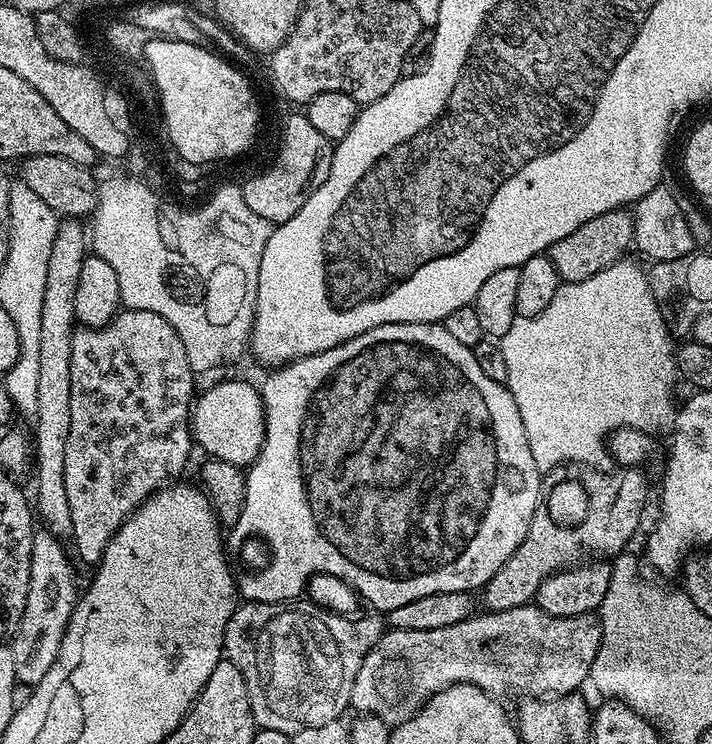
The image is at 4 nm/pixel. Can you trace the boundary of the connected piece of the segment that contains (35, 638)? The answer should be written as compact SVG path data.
M47 530L37 531L32 538L30 586L24 616L20 619L16 635L10 641L14 650L14 674L21 685L35 686L42 682L42 678L46 678L50 666L54 666L54 658L58 658L60 640L72 617L71 611L66 610L74 600L71 588L72 568L68 565L68 556L60 544L63 544L61 537L53 536Z

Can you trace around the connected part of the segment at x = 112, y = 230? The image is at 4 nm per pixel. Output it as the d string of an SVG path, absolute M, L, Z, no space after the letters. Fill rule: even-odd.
M123 175L112 176L99 185L100 198L90 217L91 251L110 262L114 274L118 274L121 305L150 310L166 318L178 338L182 338L182 346L186 346L186 358L190 358L193 373L208 372L243 352L245 355L256 313L258 266L262 266L262 250L266 250L273 224L266 218L258 218L258 214L246 206L239 183L222 185L209 204L191 212L168 200L160 200L151 183L135 175Z

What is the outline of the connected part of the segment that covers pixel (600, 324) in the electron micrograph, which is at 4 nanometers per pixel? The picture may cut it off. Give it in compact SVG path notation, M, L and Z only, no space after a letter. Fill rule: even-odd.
M628 258L617 260L606 270L598 270L598 274L582 282L561 283L558 294L554 294L550 306L546 306L542 314L534 318L517 316L510 330L506 330L506 334L499 337L498 343L502 350L502 358L506 358L506 374L508 375L506 386L518 406L518 414L522 414L522 430L526 430L526 442L530 442L530 454L534 454L534 462L541 473L548 474L551 468L556 468L559 464L604 468L610 460L606 441L613 432L620 428L636 428L638 431L651 434L664 431L667 433L676 423L678 404L677 401L672 401L672 383L678 380L674 337L668 331L668 323L662 318L662 310L650 290L647 271L643 267L640 269L638 265L631 264Z

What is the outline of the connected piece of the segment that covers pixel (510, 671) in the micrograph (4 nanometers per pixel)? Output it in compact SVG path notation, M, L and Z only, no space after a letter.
M532 602L501 612L485 611L484 616L480 615L454 622L454 626L442 626L442 630L394 628L385 631L366 654L354 678L351 707L357 708L357 713L377 716L383 724L395 726L412 719L431 696L451 684L473 684L497 698L548 698L575 693L591 677L602 638L599 615L587 612L577 616L551 616Z

